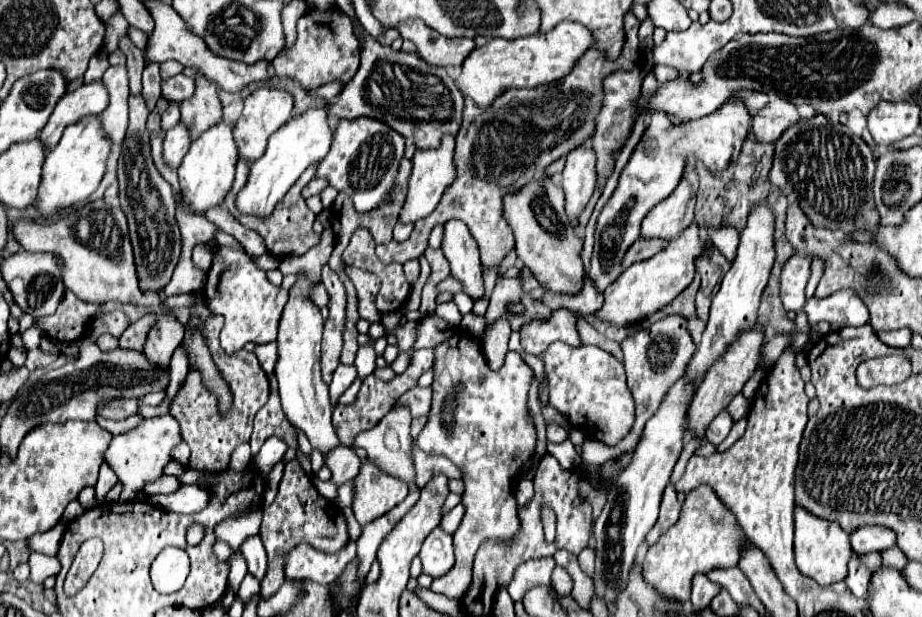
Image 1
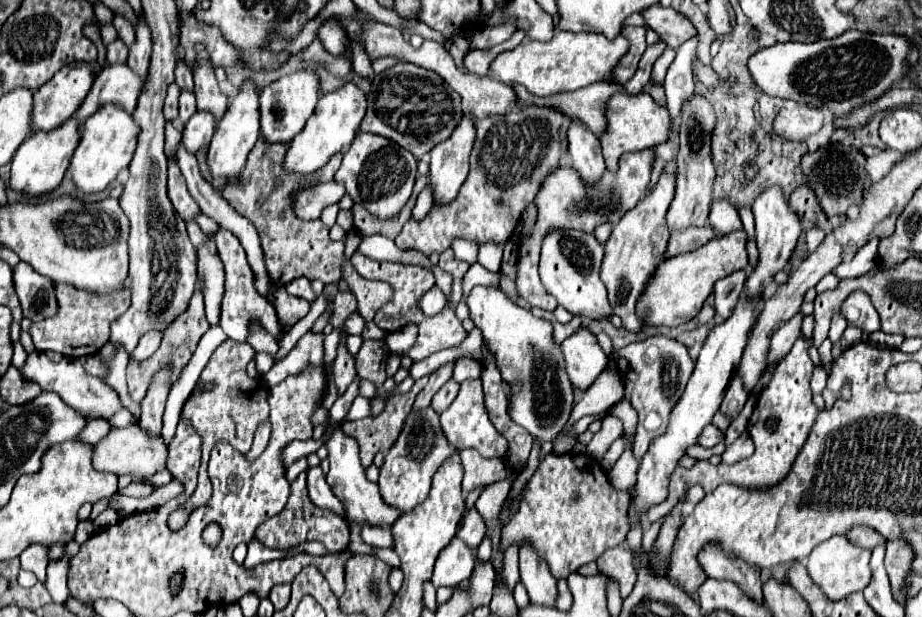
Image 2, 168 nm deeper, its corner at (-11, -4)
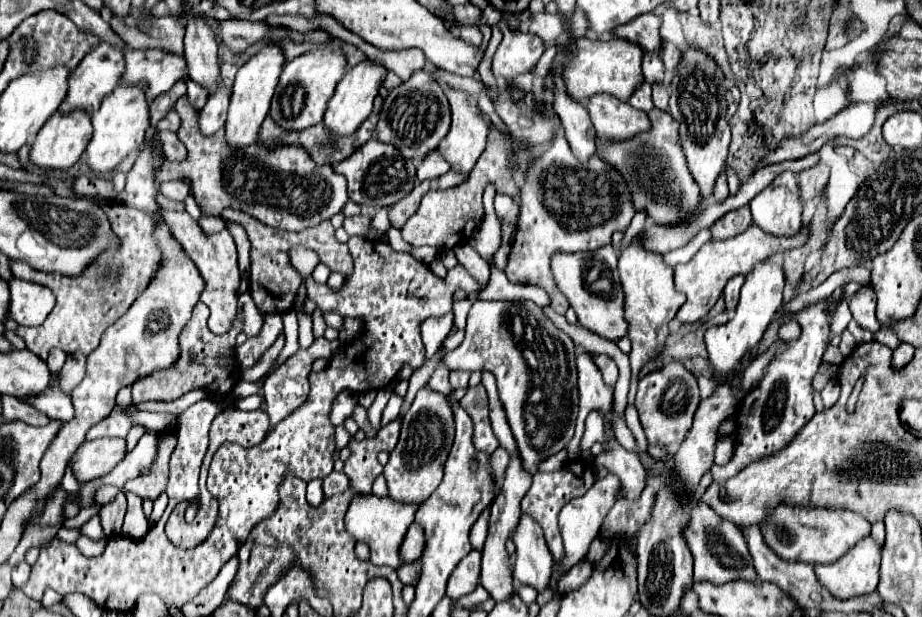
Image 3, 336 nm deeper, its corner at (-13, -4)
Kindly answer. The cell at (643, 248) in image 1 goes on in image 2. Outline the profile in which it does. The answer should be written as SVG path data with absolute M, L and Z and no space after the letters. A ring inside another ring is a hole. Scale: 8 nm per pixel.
M705 225L701 229L685 229L685 231L673 231L671 237L669 237L669 243L667 243L667 249L665 249L665 255L663 259L669 259L669 257L675 257L679 253L687 253L687 251L693 251L697 247L701 247L703 243L707 243L709 239L715 237L715 231Z

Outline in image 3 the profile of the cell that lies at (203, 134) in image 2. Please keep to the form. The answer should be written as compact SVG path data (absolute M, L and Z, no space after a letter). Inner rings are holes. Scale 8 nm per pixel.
M223 85L209 97L207 105L201 109L201 117L199 117L199 127L203 131L203 135L213 135L217 133L223 125L225 125L225 117L227 117L227 107L229 107L229 89L225 89Z

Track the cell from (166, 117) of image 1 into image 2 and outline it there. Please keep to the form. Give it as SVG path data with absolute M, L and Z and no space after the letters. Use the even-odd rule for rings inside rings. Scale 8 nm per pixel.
M181 91L181 97L179 97L179 121L185 125L195 111L197 111L195 109L195 95L189 93L189 91Z

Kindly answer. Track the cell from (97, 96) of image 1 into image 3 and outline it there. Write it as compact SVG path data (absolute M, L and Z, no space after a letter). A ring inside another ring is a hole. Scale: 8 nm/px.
M129 49L125 53L127 67L121 85L147 83L147 97L153 101L157 95L167 93L177 81L187 79L187 63L181 55L163 49Z

